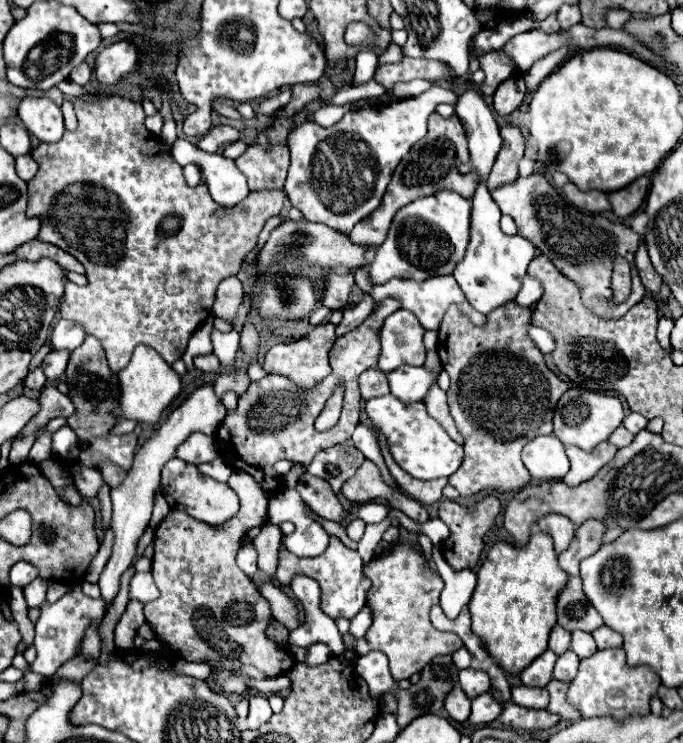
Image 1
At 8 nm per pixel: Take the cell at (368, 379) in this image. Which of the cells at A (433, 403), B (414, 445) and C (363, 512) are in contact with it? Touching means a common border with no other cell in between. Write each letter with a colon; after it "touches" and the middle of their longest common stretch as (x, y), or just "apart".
A: apart
B: touches (377, 396)
C: apart

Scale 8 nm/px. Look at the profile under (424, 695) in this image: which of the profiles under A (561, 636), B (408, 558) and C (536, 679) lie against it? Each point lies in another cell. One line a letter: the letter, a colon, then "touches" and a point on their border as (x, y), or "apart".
A: apart
B: touches (433, 658)
C: apart

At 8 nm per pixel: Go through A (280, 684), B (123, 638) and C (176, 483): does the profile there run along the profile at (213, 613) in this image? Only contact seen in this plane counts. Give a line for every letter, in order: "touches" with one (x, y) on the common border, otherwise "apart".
A: touches (264, 679)
B: touches (143, 613)
C: touches (206, 522)

